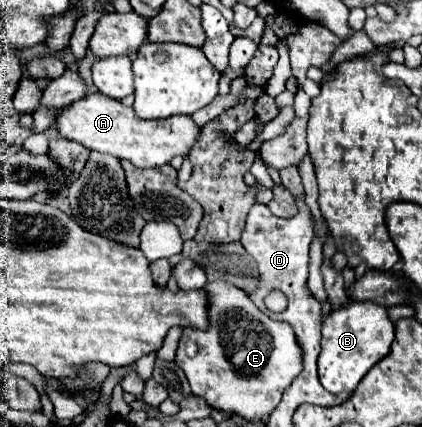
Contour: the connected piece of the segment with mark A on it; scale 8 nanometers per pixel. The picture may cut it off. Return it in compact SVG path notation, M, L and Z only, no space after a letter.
M89 94L55 114L55 128L61 138L75 140L89 150L111 154L119 160L129 160L139 168L157 168L171 162L173 156L189 152L199 138L199 128L191 118L167 118L163 122L139 120L133 108L123 106L119 100L111 100L103 94Z

